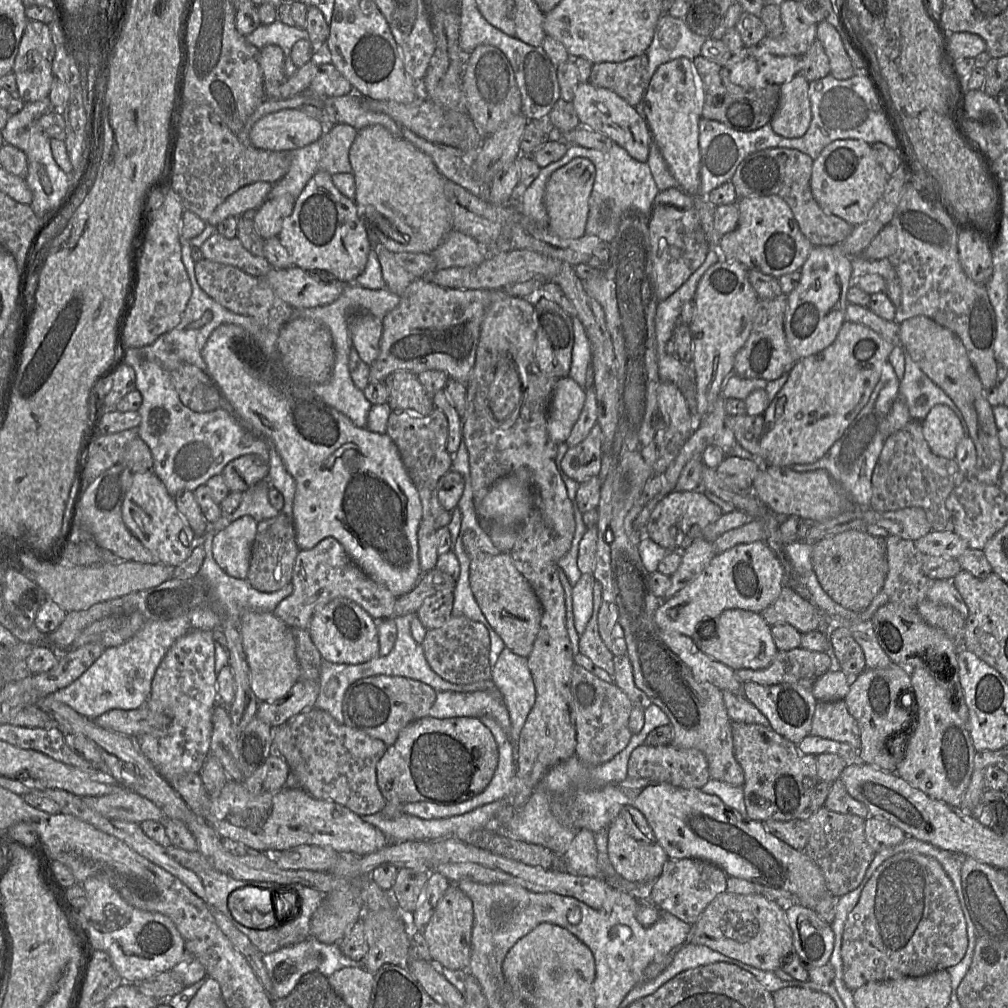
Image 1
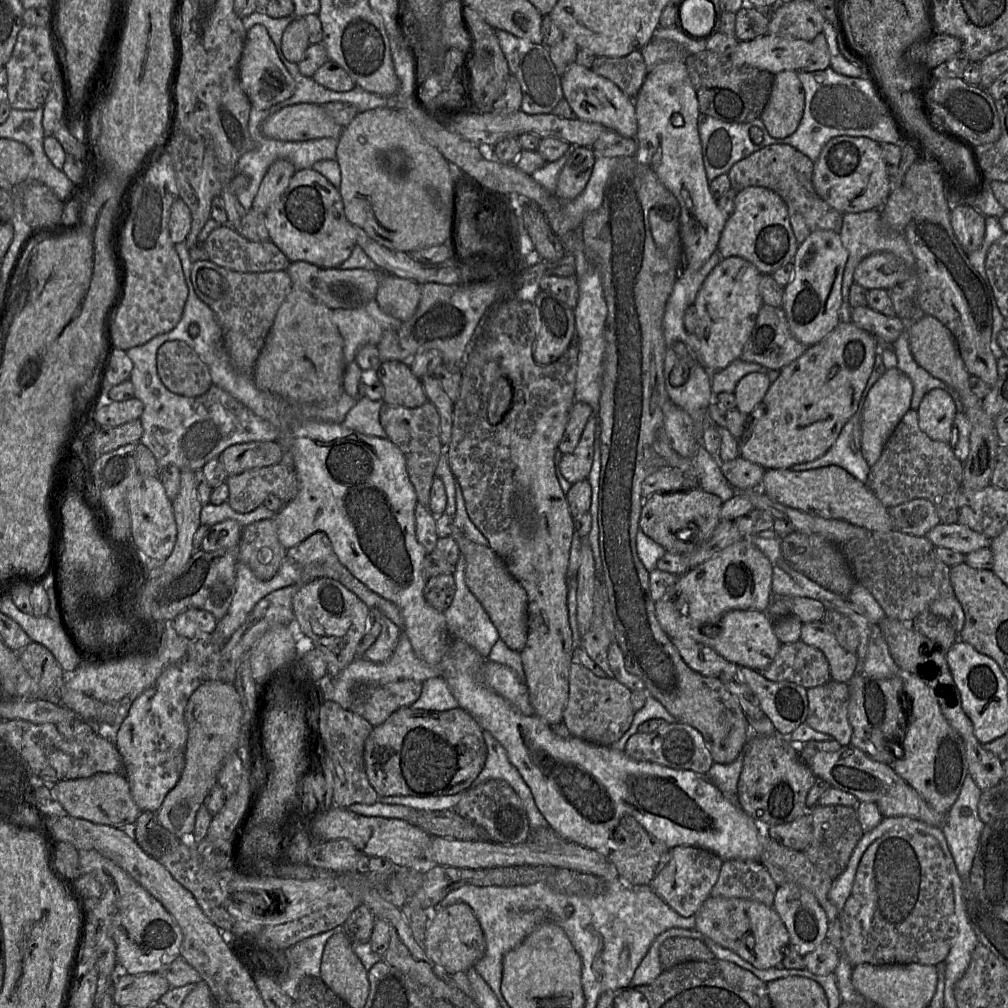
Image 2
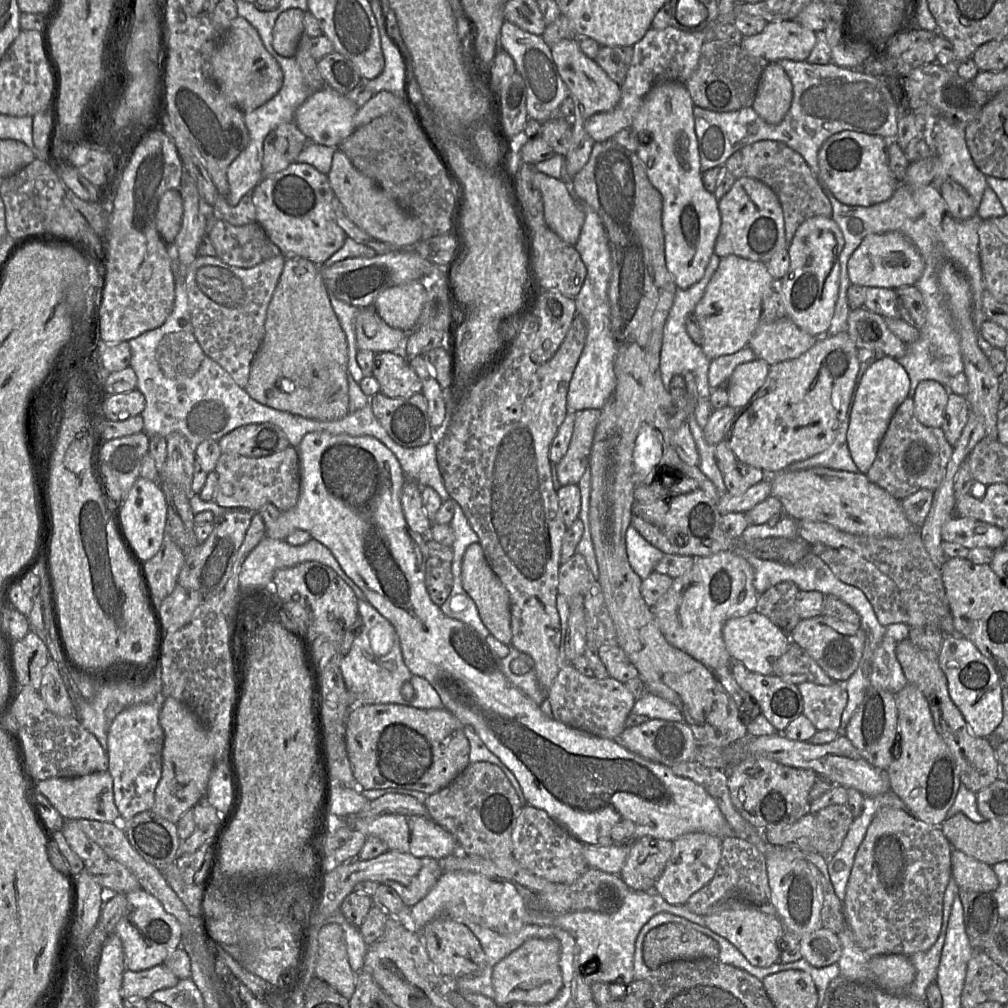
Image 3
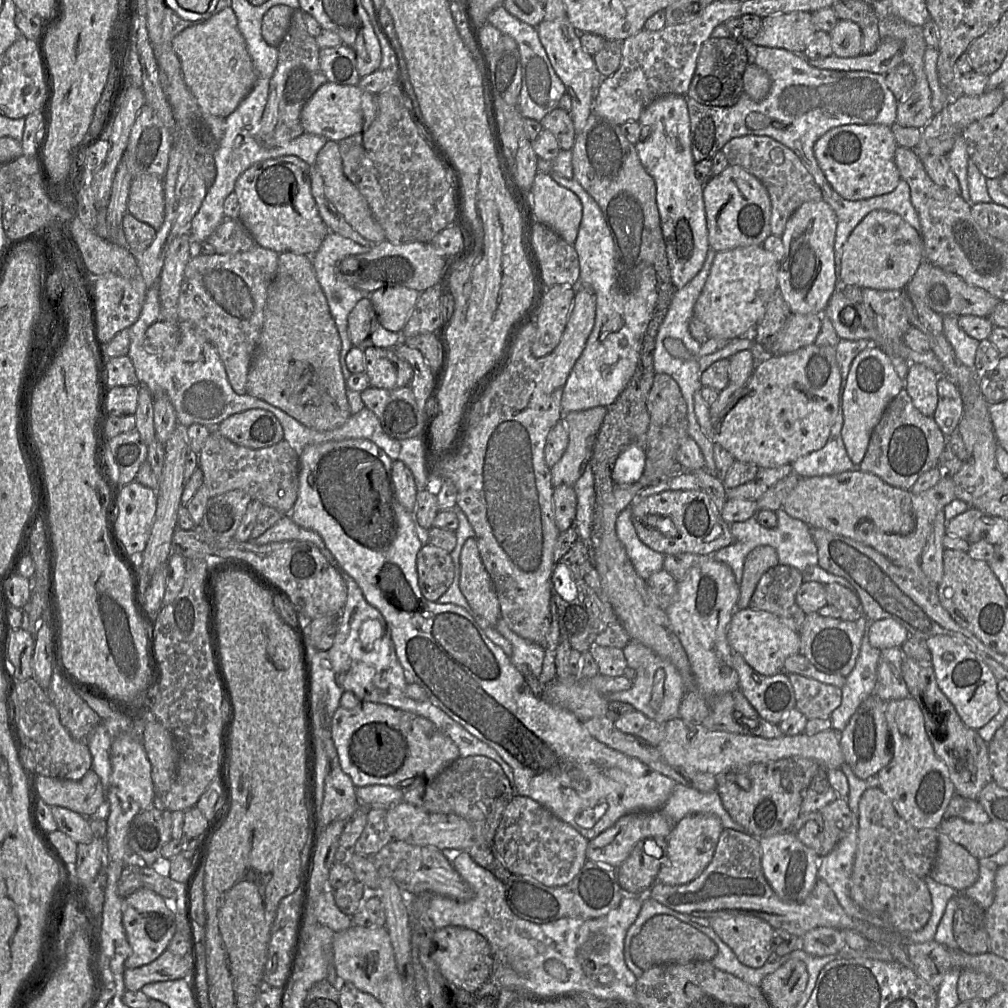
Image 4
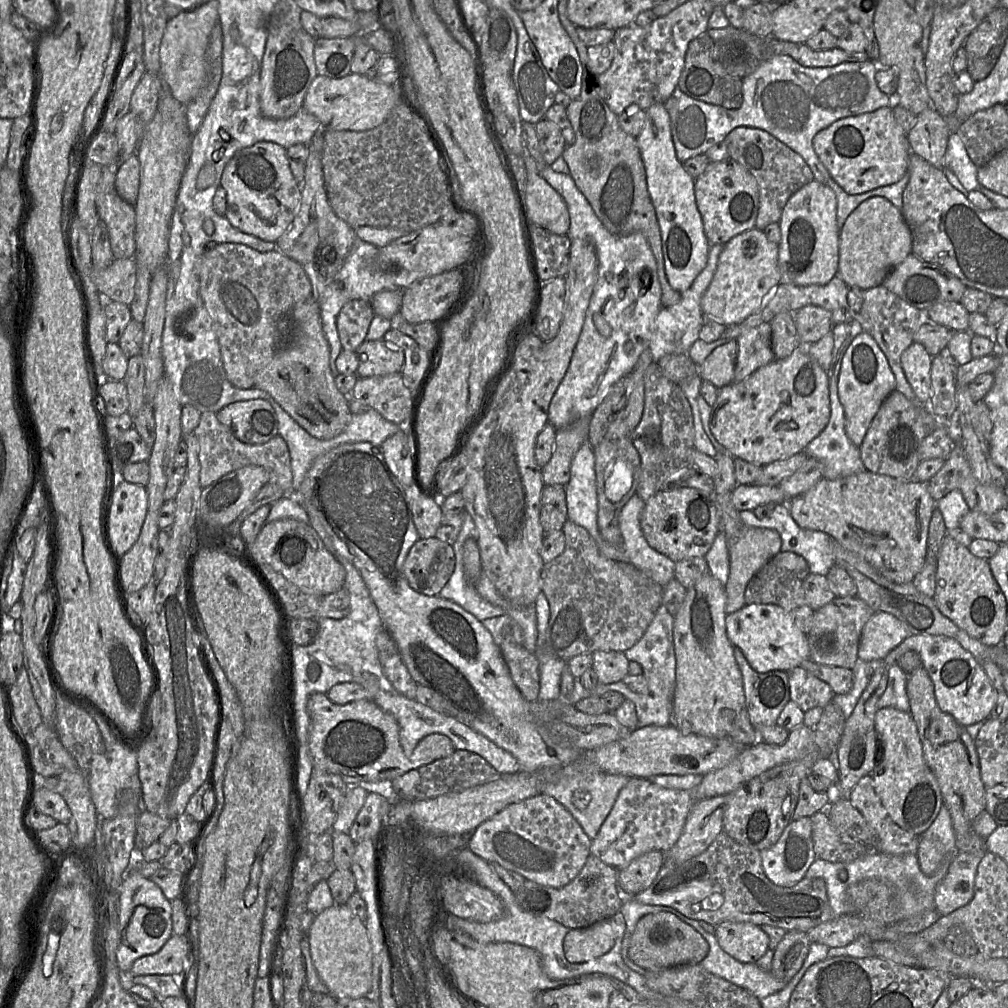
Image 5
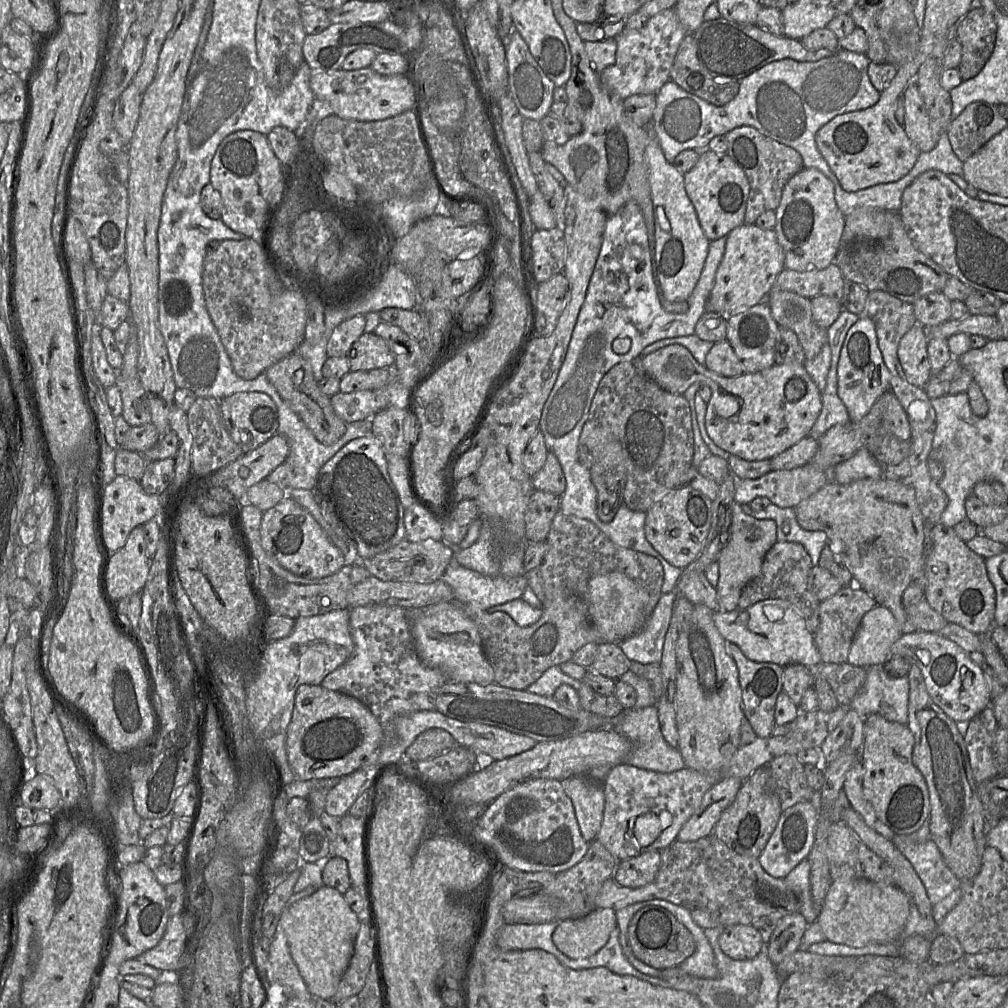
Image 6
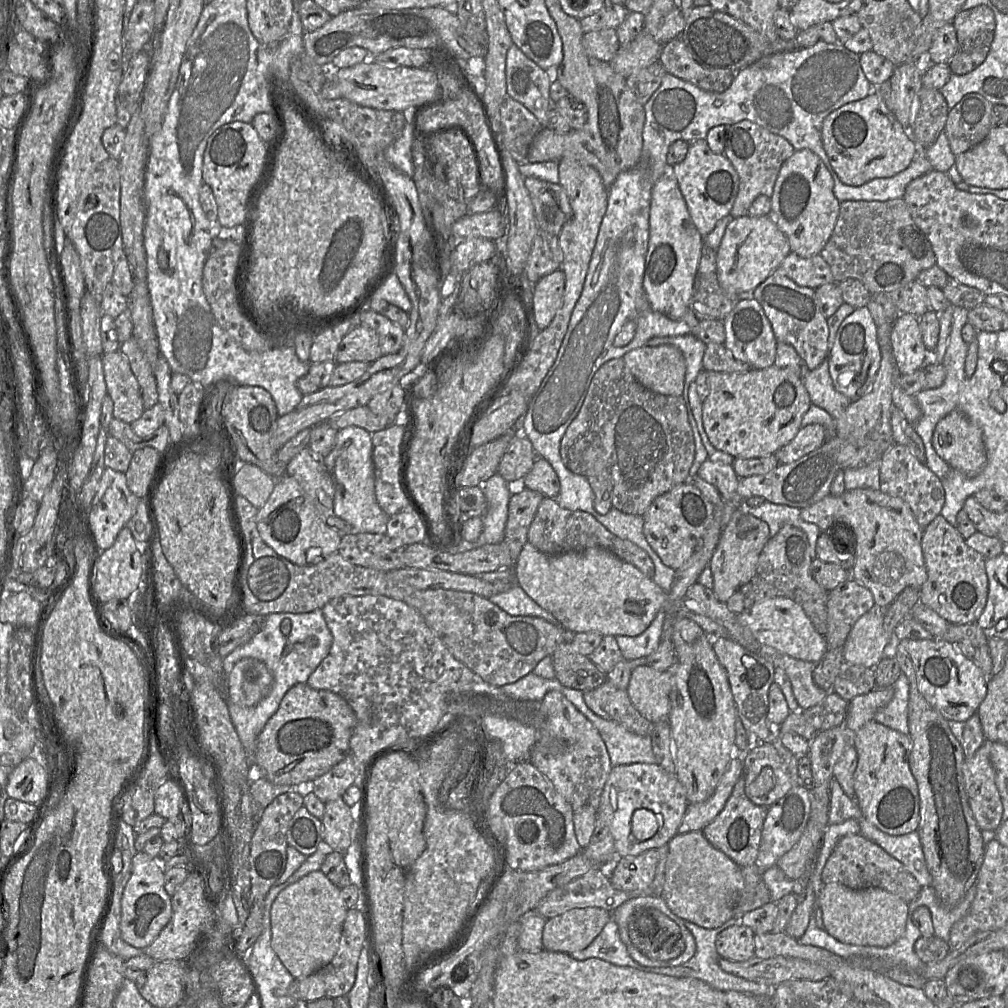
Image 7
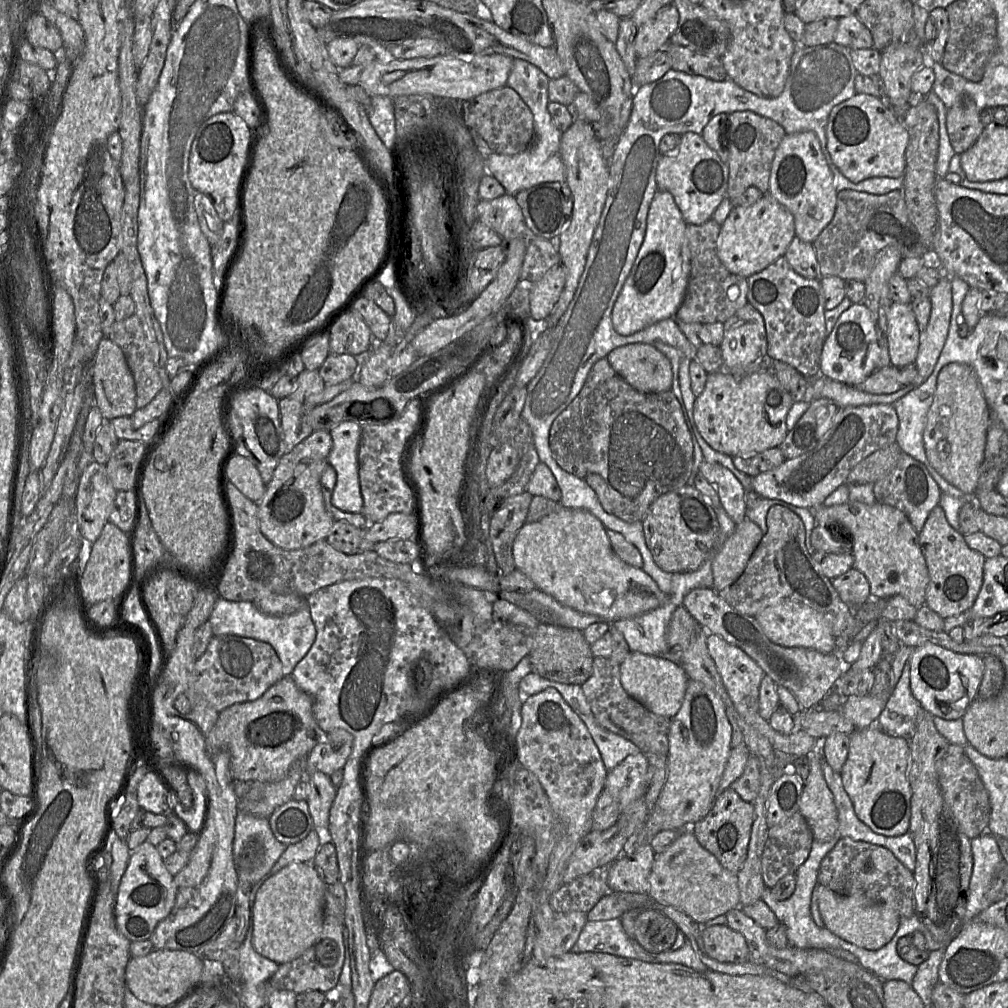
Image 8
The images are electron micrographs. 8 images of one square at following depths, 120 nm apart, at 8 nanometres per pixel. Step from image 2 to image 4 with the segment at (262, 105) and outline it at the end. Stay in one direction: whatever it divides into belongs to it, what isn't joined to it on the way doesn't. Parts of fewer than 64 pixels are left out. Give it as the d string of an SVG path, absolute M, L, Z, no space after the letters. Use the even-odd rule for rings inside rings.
M231 7L180 32L172 42L185 84L207 114L226 118L254 87L258 75Z

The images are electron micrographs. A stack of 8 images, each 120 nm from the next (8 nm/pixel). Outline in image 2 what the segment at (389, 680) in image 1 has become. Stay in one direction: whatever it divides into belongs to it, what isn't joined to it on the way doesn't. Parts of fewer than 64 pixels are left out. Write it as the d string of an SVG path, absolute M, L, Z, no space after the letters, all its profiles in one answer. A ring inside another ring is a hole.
M411 680L378 685L357 683L350 691L350 711L363 717L373 727L384 723L400 708L409 708L422 692L422 683Z

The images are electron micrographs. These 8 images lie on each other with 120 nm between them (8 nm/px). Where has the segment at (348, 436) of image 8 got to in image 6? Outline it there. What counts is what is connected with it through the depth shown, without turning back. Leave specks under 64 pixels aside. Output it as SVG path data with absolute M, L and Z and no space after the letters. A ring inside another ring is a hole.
M375 435L355 438L343 446L322 466L316 487L313 490L318 494L318 502L326 520L340 538L347 544L354 545L360 558L370 559L388 551L405 539L404 515L406 509L403 507L390 478L383 446Z

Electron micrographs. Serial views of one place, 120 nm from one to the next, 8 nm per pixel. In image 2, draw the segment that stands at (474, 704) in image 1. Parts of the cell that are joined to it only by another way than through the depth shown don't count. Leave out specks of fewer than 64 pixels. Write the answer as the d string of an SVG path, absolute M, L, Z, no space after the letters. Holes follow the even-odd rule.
M441 677L427 679L421 685L422 692L419 699L409 708L434 712L460 708L448 685Z

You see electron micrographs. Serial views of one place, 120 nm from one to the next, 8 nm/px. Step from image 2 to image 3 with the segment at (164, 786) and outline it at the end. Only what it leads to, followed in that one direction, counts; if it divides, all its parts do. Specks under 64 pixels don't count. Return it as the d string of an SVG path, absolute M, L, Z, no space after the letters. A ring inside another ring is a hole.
M161 701L127 707L110 725L107 738L108 772L113 778L114 802L120 815L113 824L119 828L125 829L125 822L135 815L152 811L155 789L162 774L164 732L160 725L161 707Z

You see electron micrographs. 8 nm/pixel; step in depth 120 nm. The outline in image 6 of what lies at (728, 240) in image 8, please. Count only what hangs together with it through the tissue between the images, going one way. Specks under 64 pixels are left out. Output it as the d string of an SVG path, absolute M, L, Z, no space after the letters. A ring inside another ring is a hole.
M743 223L727 235L725 251L707 301L707 311L715 312L727 320L765 301L783 269L784 252L775 230Z

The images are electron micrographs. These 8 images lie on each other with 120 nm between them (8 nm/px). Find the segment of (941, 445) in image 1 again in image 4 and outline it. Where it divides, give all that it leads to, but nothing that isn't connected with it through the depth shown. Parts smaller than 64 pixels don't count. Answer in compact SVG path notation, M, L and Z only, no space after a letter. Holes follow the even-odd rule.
M909 364L905 389L913 405L928 417L934 417L938 405L938 377L933 371L921 364Z

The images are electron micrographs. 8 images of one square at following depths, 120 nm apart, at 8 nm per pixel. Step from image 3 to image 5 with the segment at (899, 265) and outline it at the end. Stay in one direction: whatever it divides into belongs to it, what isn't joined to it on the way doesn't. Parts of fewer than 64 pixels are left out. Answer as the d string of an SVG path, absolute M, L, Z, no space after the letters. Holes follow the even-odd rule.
M872 197L862 202L840 229L839 263L837 275L848 287L868 290L881 286L889 272L912 254L912 234L902 212L883 197Z

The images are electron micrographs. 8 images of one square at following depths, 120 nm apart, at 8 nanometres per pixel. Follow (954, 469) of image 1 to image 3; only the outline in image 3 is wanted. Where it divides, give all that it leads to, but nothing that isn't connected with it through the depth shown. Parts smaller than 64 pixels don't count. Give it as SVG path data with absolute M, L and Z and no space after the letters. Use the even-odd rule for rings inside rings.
M906 398L897 408L879 445L876 458L866 476L898 501L920 489L934 492L942 483L953 447L941 428L927 427L914 415L914 403Z

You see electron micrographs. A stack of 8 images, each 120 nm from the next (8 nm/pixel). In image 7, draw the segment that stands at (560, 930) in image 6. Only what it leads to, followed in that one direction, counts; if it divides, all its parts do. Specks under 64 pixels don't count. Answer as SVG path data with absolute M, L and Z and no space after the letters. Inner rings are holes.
M598 907L573 908L546 919L543 950L572 952L586 948L612 919L612 913Z

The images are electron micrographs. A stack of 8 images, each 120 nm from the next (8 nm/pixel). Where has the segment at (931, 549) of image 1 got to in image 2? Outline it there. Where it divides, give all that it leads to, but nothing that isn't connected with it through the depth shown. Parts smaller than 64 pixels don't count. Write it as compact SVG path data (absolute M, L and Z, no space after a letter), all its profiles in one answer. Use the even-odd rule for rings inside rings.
M939 523L925 537L936 548L948 548L964 555L977 549L990 548L992 541L992 539L959 523Z

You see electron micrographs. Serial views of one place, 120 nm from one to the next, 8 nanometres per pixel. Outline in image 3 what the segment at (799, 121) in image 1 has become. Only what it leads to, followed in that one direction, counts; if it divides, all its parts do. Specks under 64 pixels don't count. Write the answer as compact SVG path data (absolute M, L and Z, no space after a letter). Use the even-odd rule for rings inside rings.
M769 63L762 72L753 109L764 121L777 125L788 113L792 98L789 76L778 63Z

